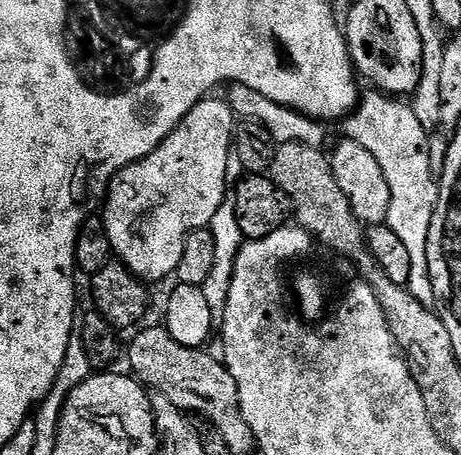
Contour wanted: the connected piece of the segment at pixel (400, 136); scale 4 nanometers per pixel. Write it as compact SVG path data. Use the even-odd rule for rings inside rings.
M369 89L366 95L364 92L360 96L353 114L344 120L343 126L345 126L344 138L353 139L359 145L363 145L363 149L367 149L367 153L371 153L371 157L375 157L375 161L379 161L379 167L383 169L383 173L387 177L387 185L391 189L391 205L387 211L385 223L399 237L399 241L403 241L410 253L410 277L407 280L407 288L414 295L415 301L432 308L435 304L435 293L429 276L427 237L431 233L431 217L435 217L437 208L439 179L435 174L435 167L433 171L433 159L429 156L430 132L425 130L419 117L415 117L412 106L408 102L398 101L376 89Z

